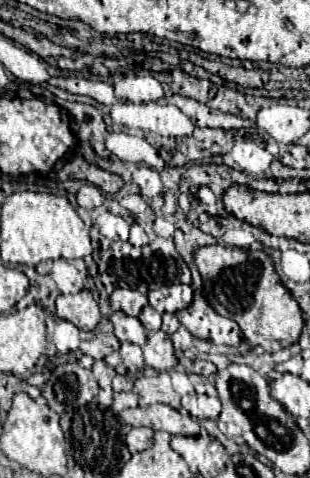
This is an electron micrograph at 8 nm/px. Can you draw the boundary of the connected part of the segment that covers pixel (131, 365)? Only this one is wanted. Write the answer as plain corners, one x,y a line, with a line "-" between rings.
122,342
120,344
120,356
124,366
128,368
130,374
138,374
144,370
144,360
142,360
142,350
136,344
130,342

